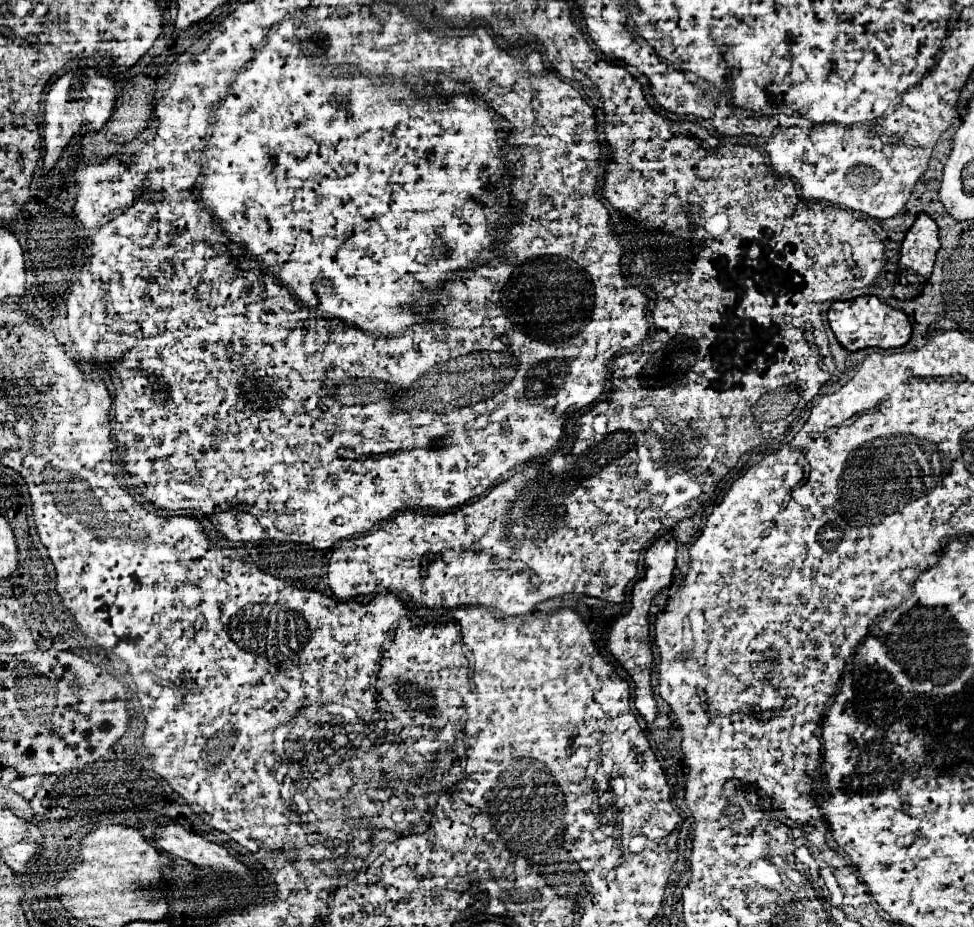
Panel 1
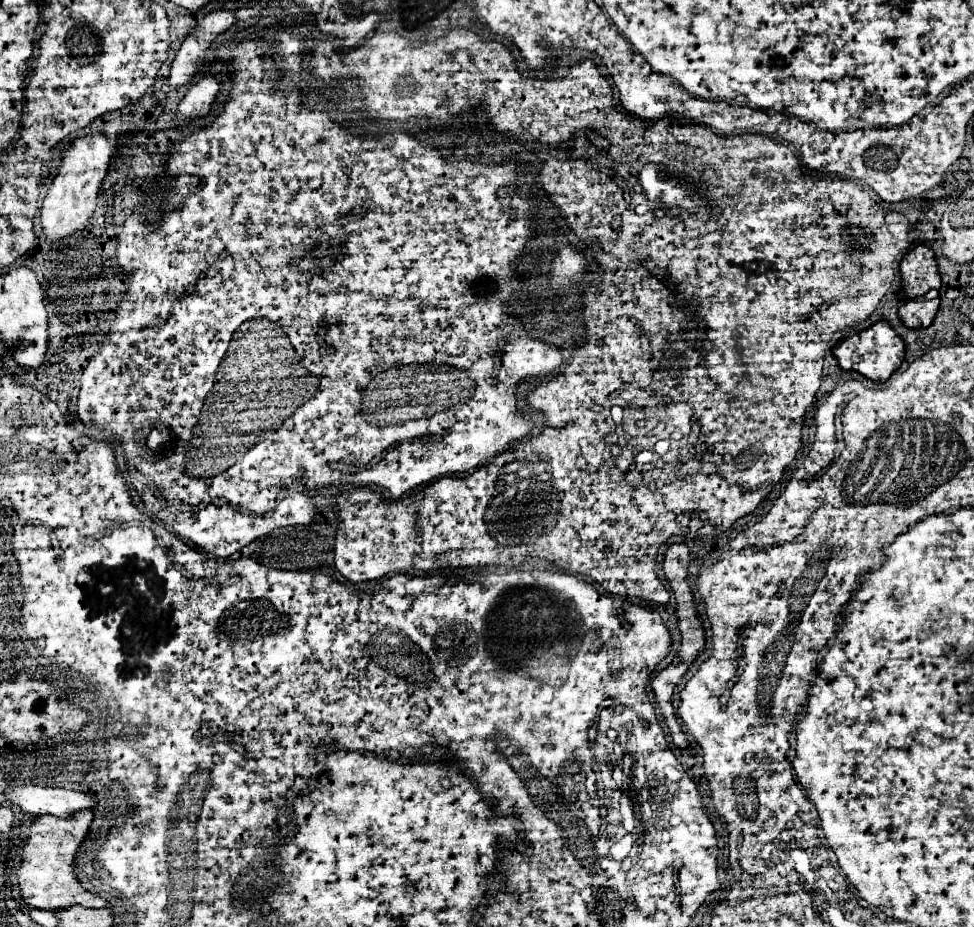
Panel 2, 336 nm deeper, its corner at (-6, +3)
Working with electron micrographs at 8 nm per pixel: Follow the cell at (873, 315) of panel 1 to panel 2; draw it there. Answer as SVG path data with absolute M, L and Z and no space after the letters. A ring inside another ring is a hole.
M878 321L876 325L846 337L844 343L838 343L832 349L832 353L838 359L838 367L840 369L844 369L844 371L858 371L870 381L884 383L902 365L904 341L894 333L894 329L890 329L890 325L886 321Z

